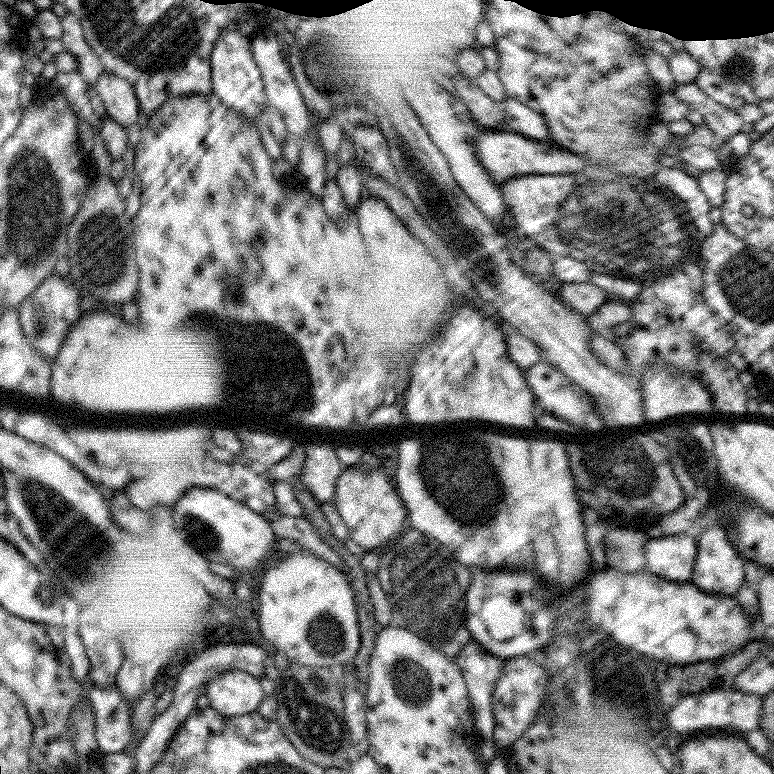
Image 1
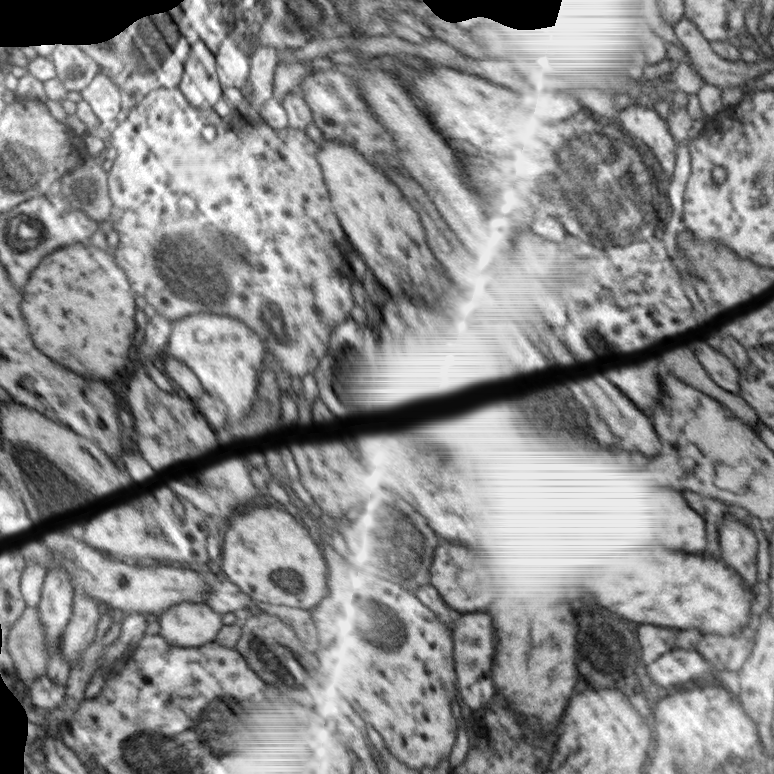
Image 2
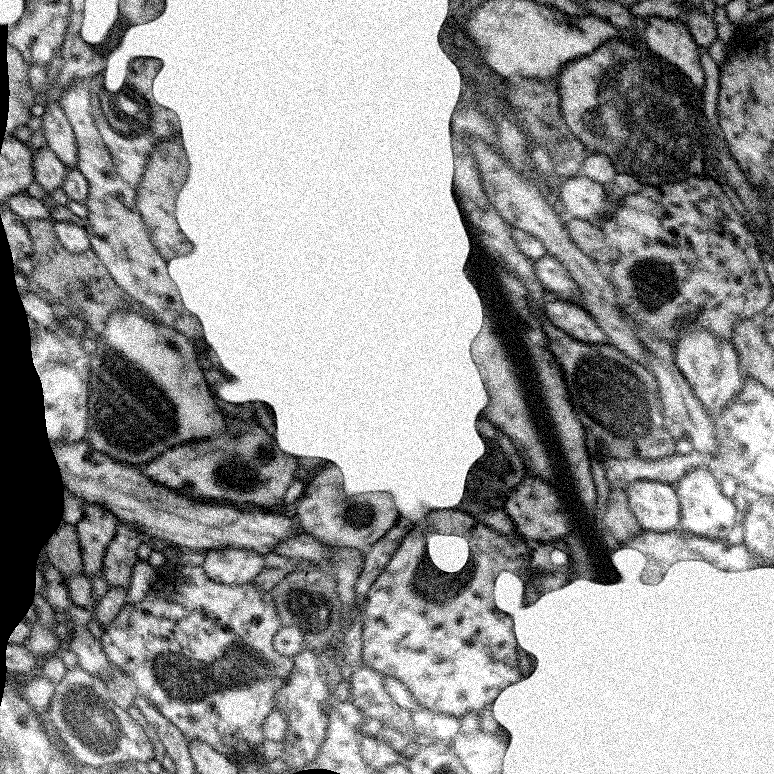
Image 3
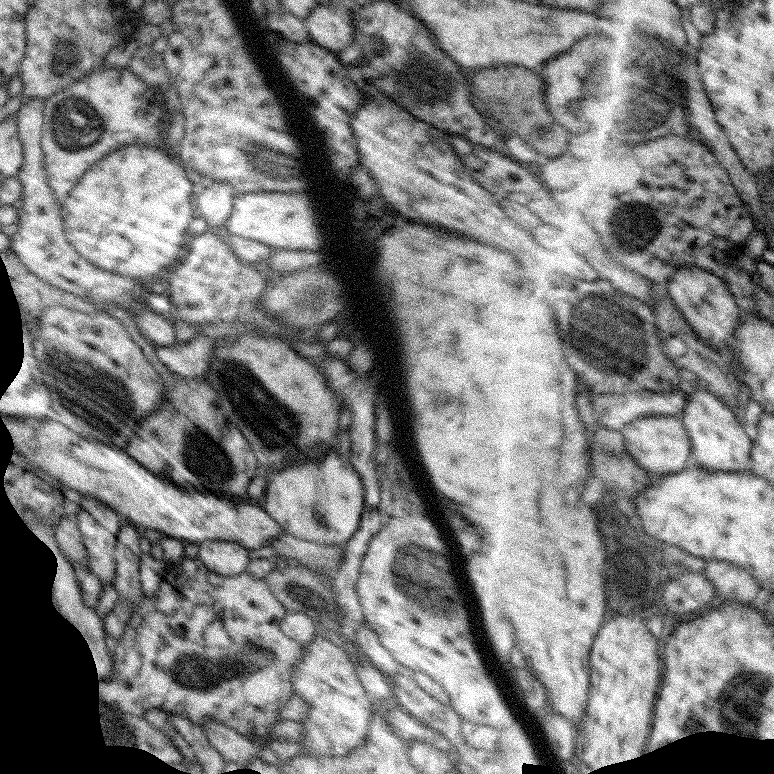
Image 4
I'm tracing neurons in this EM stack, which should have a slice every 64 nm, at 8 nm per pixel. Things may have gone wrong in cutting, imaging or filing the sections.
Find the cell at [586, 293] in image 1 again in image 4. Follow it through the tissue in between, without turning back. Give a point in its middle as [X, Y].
[562, 172]

